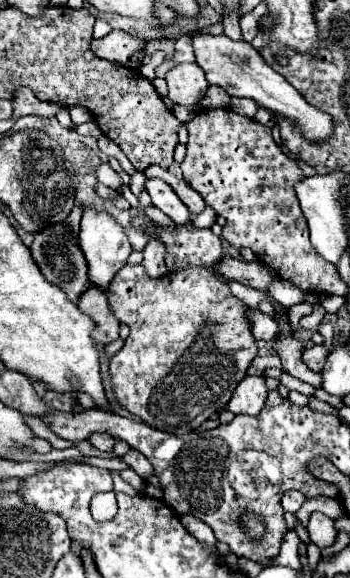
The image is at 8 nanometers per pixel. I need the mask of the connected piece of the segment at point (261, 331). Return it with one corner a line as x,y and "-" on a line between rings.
248,308
246,318
252,324
250,330
256,340
274,340
274,336
278,334
278,324
270,316
262,314
258,308

